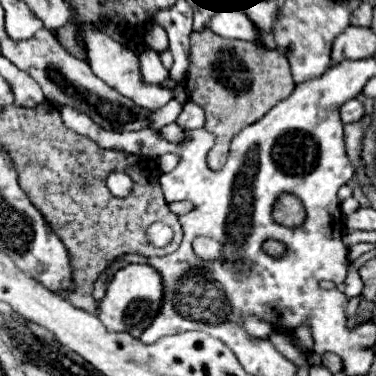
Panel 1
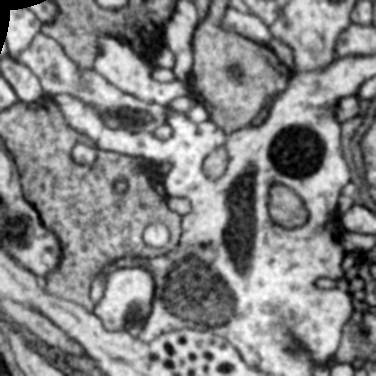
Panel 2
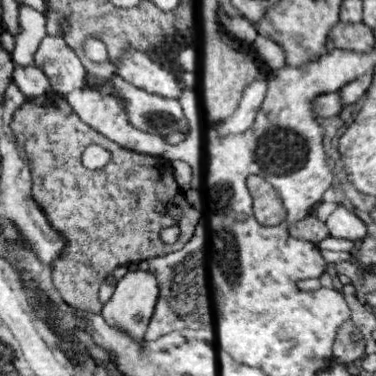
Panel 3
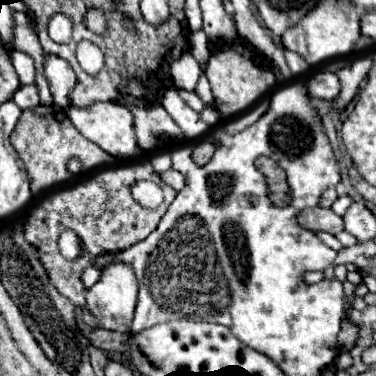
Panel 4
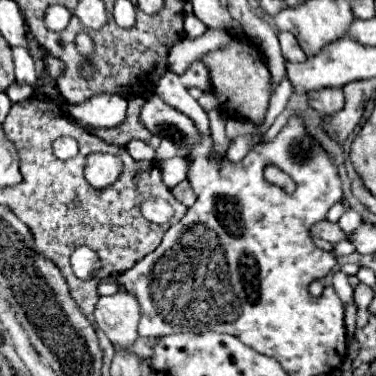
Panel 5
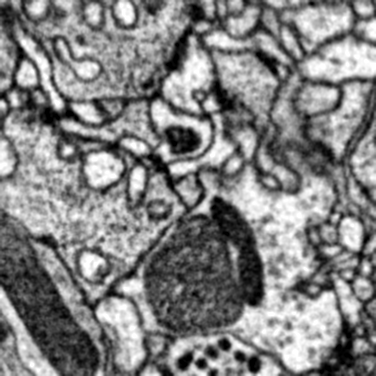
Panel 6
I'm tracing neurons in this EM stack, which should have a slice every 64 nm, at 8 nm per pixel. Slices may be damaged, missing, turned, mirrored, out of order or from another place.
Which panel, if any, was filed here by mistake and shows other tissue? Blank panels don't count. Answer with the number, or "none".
none

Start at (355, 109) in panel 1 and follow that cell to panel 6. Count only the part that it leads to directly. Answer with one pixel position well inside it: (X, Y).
(313, 99)

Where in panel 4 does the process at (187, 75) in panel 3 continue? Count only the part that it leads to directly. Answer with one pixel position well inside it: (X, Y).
(194, 100)

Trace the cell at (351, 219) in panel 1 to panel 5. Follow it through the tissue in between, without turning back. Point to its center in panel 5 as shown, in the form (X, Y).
(368, 239)

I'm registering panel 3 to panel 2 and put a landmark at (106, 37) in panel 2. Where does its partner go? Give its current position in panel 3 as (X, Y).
(119, 37)

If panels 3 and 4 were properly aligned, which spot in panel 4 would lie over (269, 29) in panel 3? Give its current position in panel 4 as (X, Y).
(294, 45)

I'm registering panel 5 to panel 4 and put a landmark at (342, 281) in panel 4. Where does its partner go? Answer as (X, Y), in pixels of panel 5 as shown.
(346, 289)

